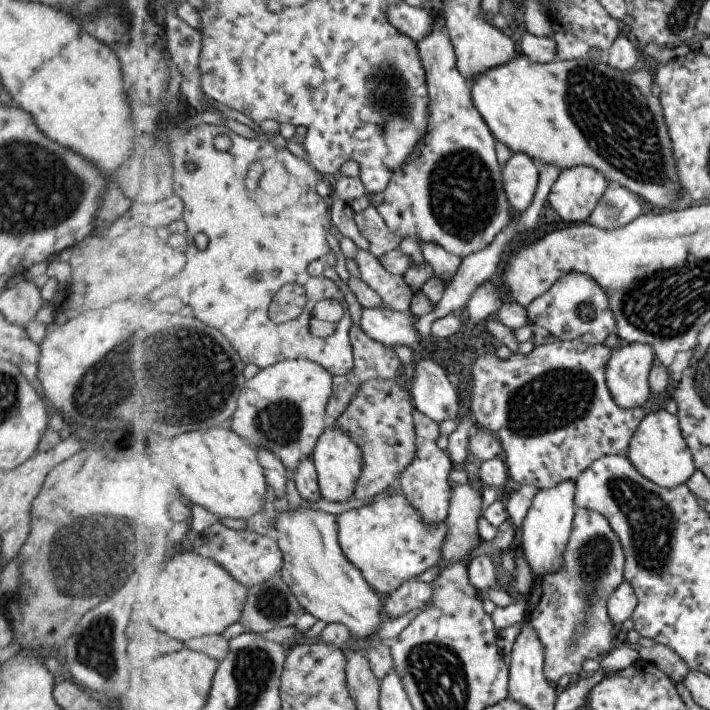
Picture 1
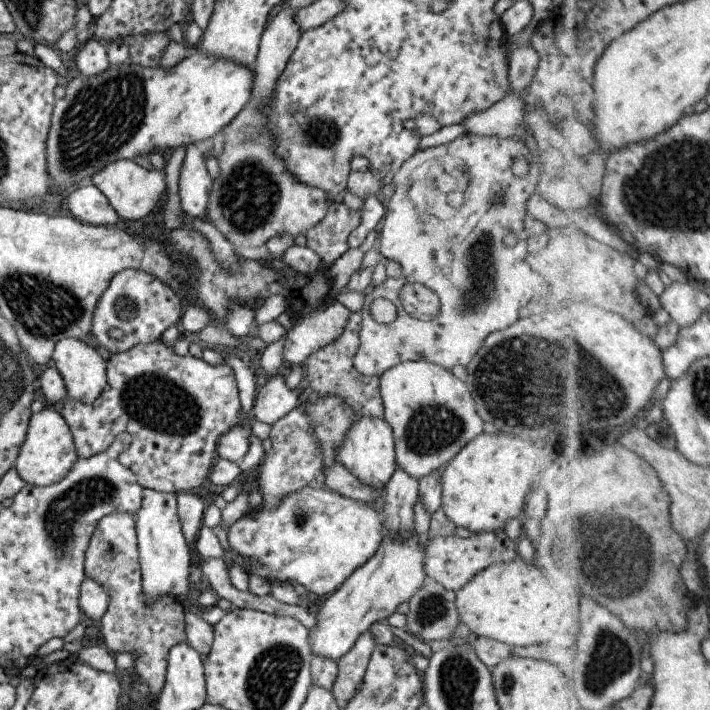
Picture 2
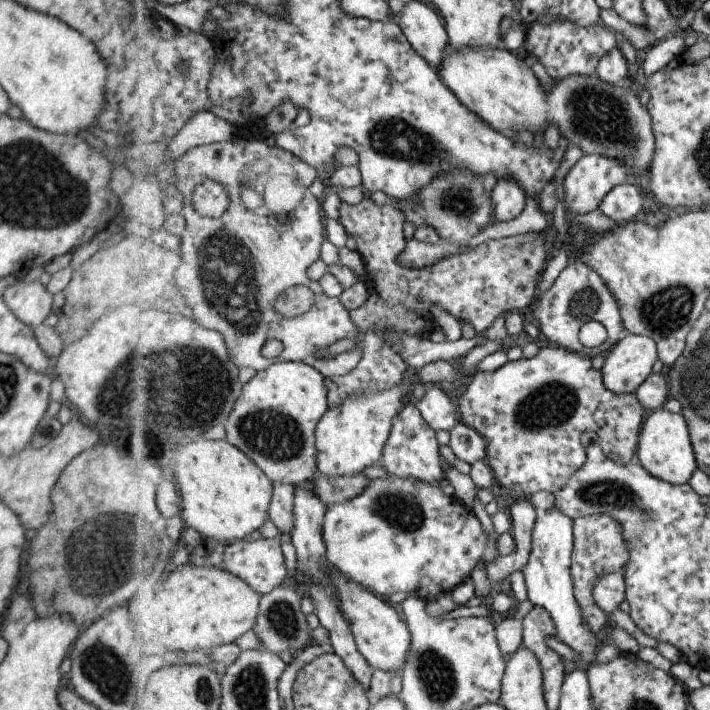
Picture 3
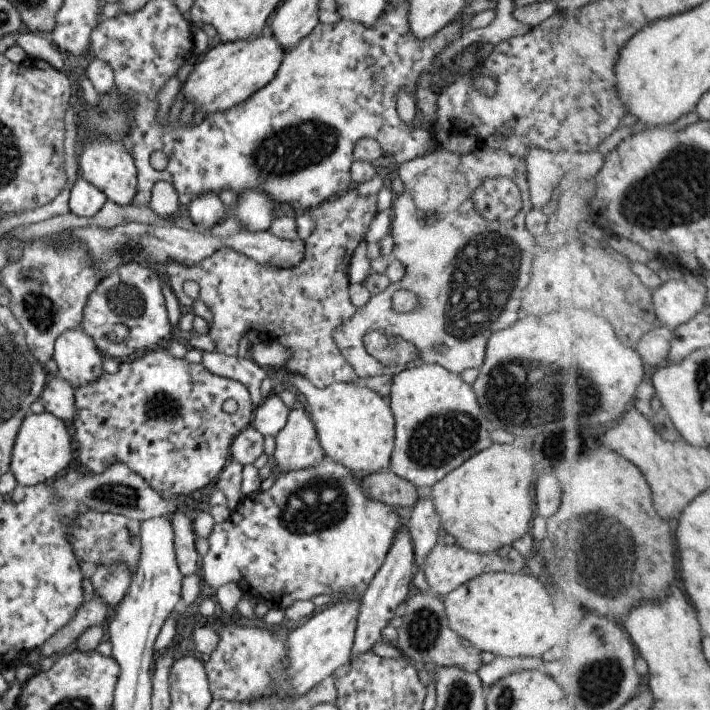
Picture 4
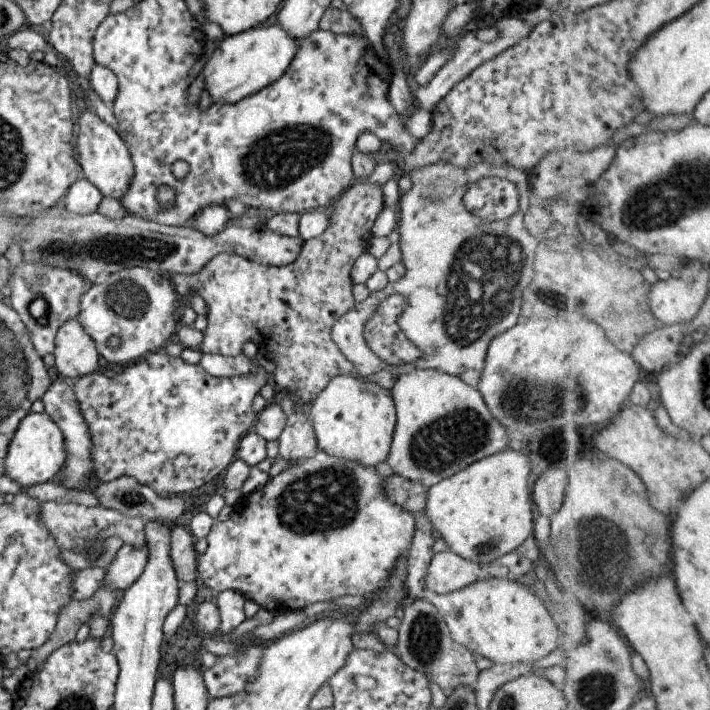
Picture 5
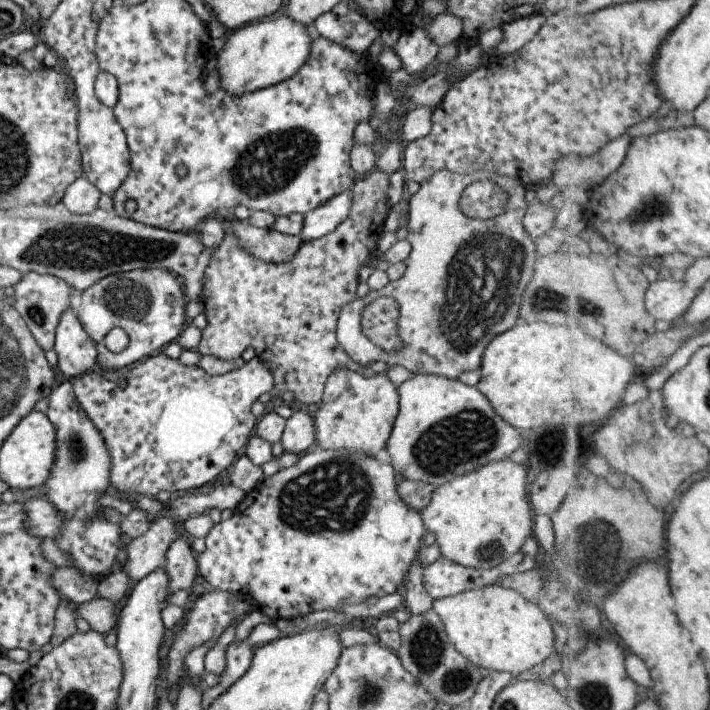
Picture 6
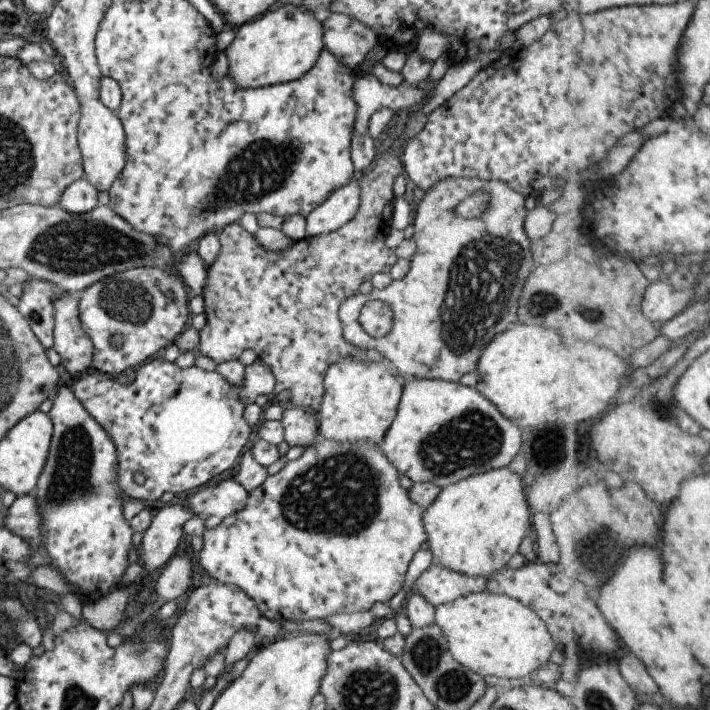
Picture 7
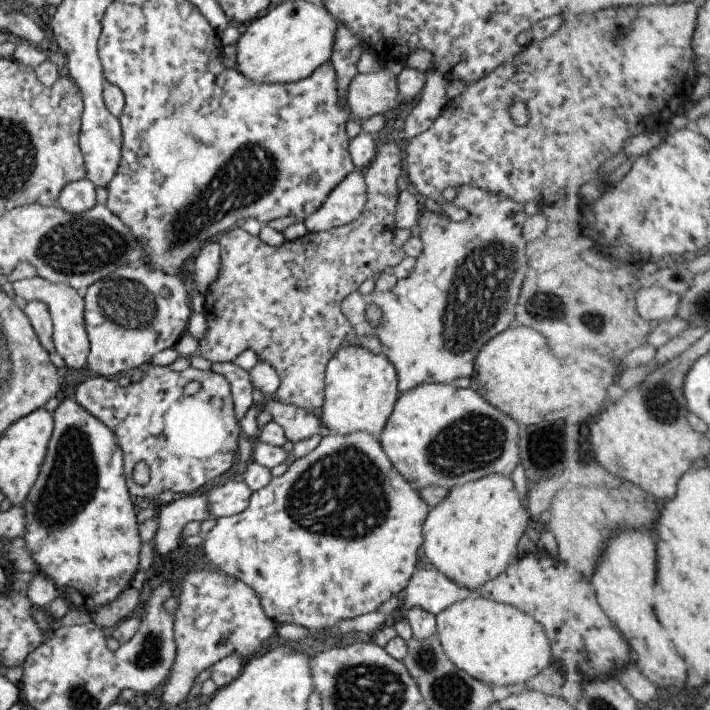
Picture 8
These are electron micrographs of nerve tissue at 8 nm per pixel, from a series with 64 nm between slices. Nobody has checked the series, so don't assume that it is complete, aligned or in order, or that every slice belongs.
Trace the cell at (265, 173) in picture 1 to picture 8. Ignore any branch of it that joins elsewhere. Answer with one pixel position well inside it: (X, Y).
(462, 293)

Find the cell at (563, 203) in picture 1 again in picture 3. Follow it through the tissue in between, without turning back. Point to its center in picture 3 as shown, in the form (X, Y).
(587, 184)

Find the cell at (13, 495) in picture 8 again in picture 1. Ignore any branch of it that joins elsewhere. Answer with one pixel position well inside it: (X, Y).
(659, 451)

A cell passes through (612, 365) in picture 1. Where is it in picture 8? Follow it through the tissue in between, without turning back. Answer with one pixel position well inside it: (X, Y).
(69, 336)

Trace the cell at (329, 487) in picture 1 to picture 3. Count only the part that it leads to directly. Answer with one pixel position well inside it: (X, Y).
(351, 437)

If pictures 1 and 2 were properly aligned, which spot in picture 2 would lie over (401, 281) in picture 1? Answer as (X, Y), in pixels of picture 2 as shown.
(308, 281)

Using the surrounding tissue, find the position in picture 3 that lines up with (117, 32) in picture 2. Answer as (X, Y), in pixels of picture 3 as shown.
(592, 32)

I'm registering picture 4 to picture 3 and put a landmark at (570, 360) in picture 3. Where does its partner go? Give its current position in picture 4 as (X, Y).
(139, 360)

